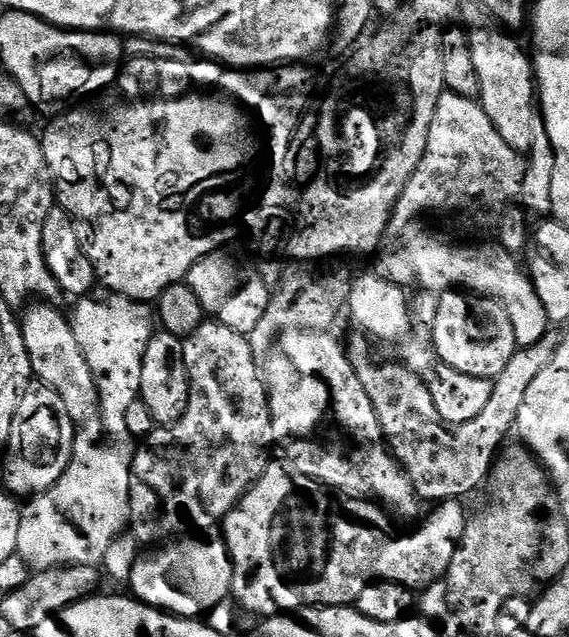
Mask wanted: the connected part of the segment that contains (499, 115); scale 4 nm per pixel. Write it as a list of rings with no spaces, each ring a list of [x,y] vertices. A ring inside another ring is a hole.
[[[484,27],[469,34],[470,51],[479,79],[478,94],[480,107],[498,131],[498,135],[510,145],[511,149],[519,152],[529,152],[532,145],[531,120],[536,113],[536,82],[531,58],[520,49],[519,45],[503,30],[492,31]]]

